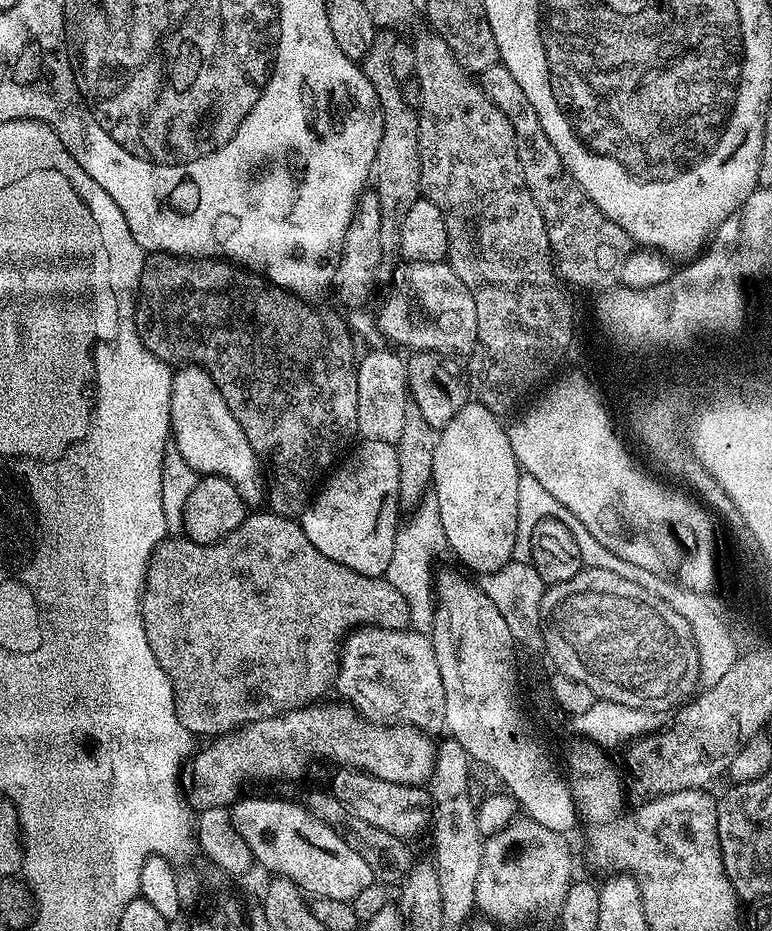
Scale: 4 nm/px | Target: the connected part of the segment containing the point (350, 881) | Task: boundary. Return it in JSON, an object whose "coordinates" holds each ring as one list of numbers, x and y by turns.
{"coordinates":[[241,798,231,813,238,834,242,834,246,846,250,846,253,861,272,872,268,874,292,880,305,894,351,902,374,882,372,870,365,859,346,846,344,837,335,833,303,803]]}

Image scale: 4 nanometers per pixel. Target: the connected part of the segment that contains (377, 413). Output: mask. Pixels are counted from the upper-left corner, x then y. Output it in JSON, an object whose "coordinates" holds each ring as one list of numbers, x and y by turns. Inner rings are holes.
{"coordinates":[[380,348,359,357,356,365,358,378,358,426,357,433,364,440,390,442,396,445,405,425,406,406,410,401,408,391,408,365,405,357]]}

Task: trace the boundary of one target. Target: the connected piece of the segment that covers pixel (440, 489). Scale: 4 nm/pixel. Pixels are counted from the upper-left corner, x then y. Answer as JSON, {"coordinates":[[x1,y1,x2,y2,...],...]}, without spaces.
{"coordinates":[[475,402,464,404,447,426,439,429,440,437,434,453,431,491,436,492,434,503,442,518,444,544,452,547,453,554,465,564,463,567,469,573,501,570,513,561,518,551,518,478,522,469,514,458,507,427,503,423,500,425,500,420,501,417,486,410,486,406]]}

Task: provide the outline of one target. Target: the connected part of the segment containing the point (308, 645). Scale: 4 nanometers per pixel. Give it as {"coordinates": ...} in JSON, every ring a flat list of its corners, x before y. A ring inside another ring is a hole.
{"coordinates":[[270,510,245,515,244,521,230,534,226,534,213,544,199,544,187,538,165,538,152,552,148,563,148,573,144,579,144,592,140,595,140,609,146,626,146,638,150,642,150,650,154,658,158,658,158,666,166,670,166,678,170,678,174,690,174,706,178,714,178,722,192,732,193,737,215,738,233,732,247,724,253,724,266,718,283,716,295,708,307,708,325,699,329,691,333,691,336,675,340,669,340,653,342,645,350,632,357,628,385,628,386,630,405,631,410,625,410,609,394,586,383,576,367,576,358,574,358,570,350,570,350,566,342,566,342,562,334,562,334,558,326,558,310,538,302,530,296,520,274,514]]}

